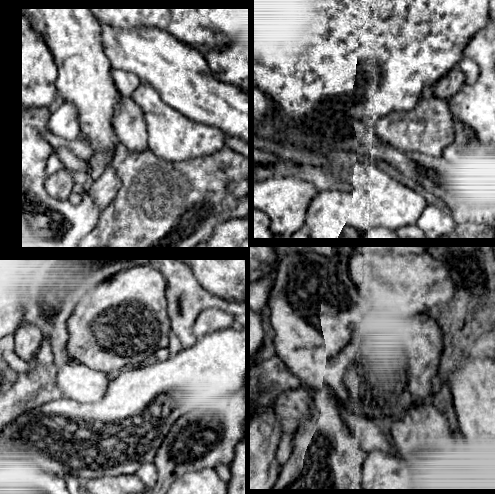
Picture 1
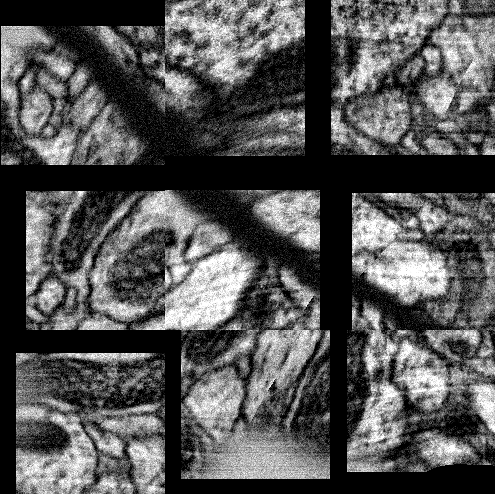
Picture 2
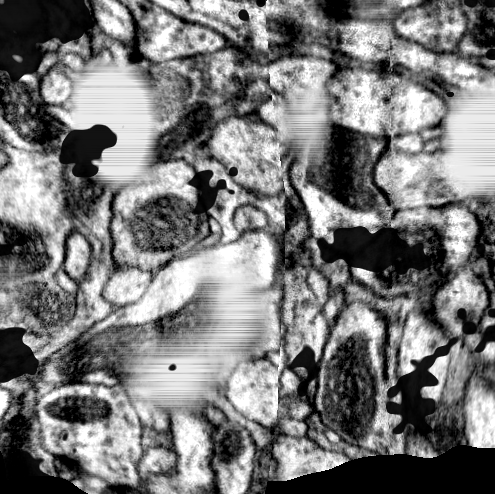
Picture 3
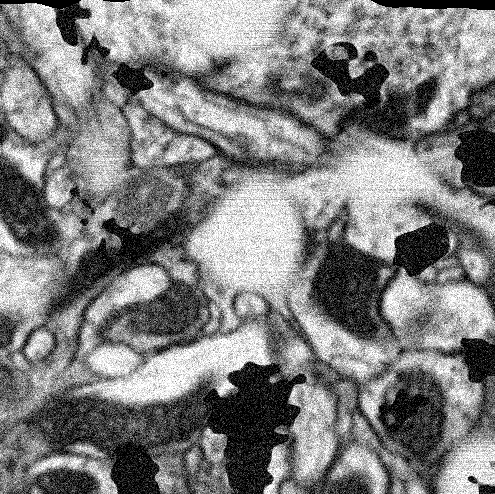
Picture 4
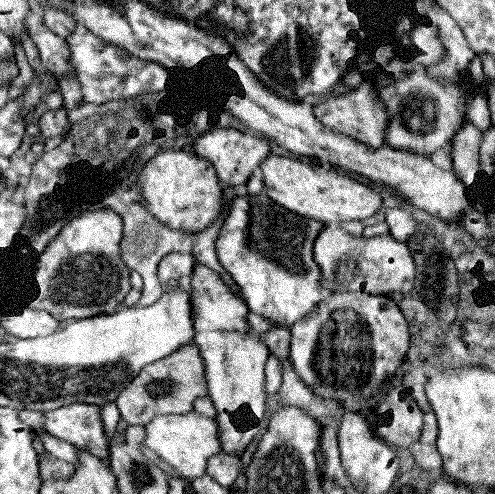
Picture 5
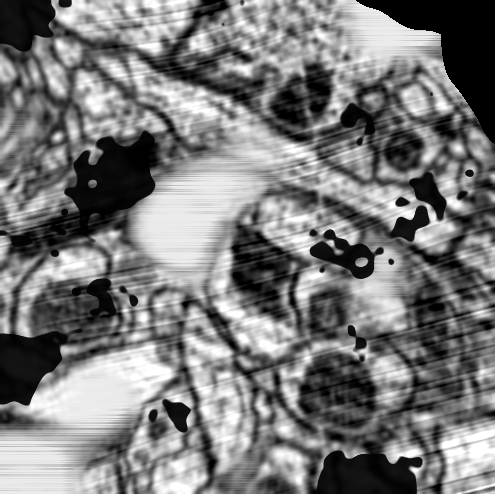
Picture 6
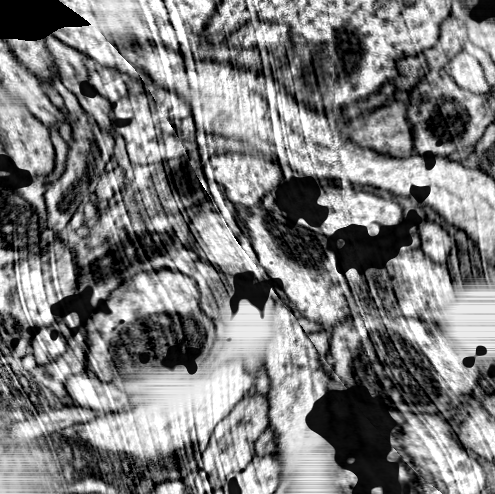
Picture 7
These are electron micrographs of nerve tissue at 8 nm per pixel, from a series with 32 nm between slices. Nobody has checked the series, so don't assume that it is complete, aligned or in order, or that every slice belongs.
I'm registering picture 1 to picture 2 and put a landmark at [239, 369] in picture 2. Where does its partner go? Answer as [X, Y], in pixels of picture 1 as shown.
[220, 471]

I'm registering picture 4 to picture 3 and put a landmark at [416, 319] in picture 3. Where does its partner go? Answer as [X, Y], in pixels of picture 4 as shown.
[418, 491]

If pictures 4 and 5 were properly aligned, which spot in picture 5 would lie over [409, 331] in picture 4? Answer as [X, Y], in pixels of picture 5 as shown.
[338, 275]

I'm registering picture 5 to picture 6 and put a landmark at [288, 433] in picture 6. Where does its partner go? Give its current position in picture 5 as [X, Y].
[295, 401]

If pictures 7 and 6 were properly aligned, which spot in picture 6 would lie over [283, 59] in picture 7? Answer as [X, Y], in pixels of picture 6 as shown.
[261, 90]

